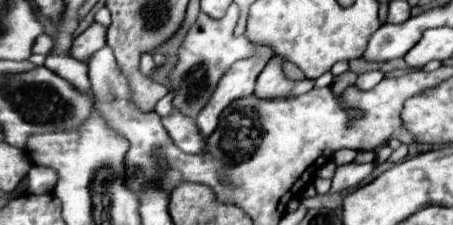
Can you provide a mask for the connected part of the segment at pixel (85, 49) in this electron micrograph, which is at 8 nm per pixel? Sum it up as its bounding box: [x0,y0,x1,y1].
[72,22,106,62]

